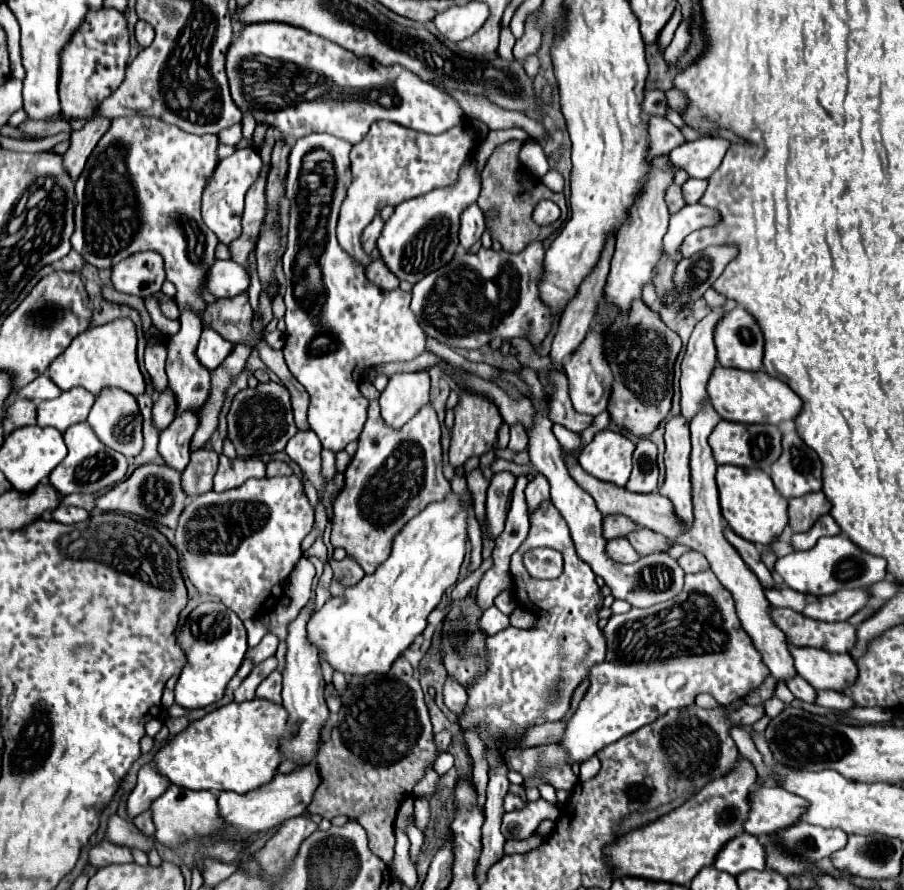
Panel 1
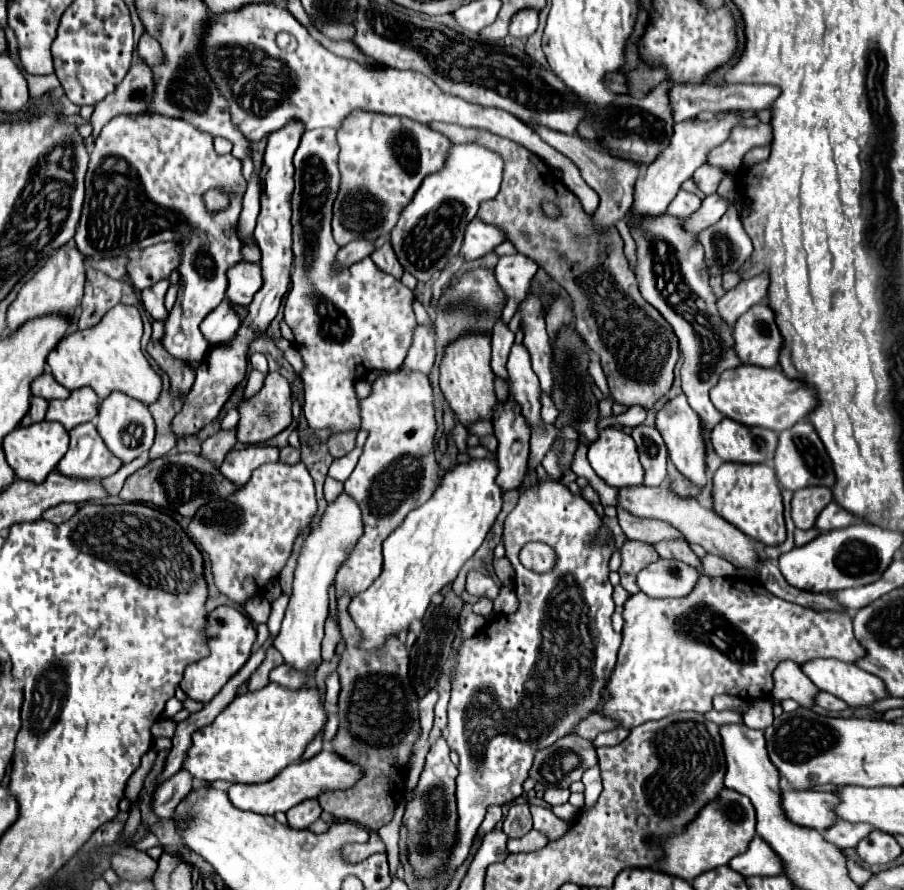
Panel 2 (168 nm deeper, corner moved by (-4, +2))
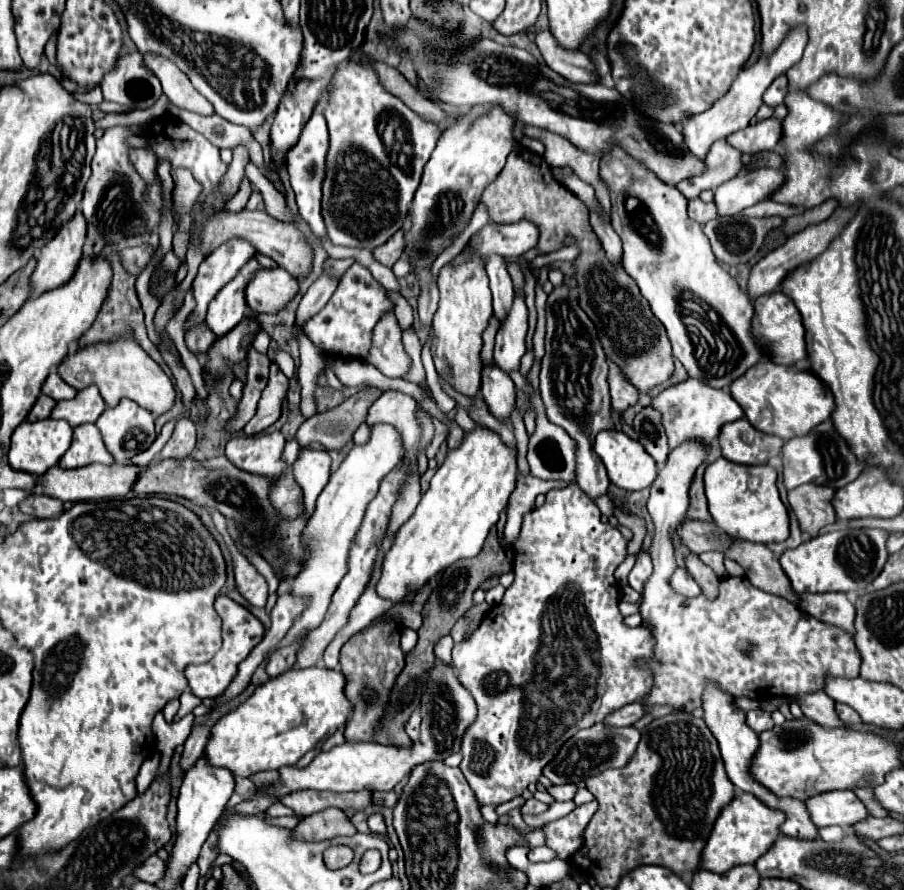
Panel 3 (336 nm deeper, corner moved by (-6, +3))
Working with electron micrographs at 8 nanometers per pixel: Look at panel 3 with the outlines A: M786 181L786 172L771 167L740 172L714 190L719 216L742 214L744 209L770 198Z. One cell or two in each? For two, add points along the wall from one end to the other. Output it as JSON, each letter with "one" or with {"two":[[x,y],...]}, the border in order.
{"A":"one"}

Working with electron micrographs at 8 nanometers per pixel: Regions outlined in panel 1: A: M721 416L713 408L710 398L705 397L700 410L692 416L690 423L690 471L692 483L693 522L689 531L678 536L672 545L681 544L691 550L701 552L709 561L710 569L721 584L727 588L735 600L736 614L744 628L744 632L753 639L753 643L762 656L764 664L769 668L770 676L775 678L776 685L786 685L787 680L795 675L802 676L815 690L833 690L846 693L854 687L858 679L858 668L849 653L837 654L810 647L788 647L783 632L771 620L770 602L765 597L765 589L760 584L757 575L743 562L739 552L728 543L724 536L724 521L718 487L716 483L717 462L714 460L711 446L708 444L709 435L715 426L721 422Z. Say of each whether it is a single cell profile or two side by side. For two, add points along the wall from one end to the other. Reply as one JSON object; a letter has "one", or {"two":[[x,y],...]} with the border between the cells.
{"A":{"two":[[788,647],[793,661],[797,674]]}}

